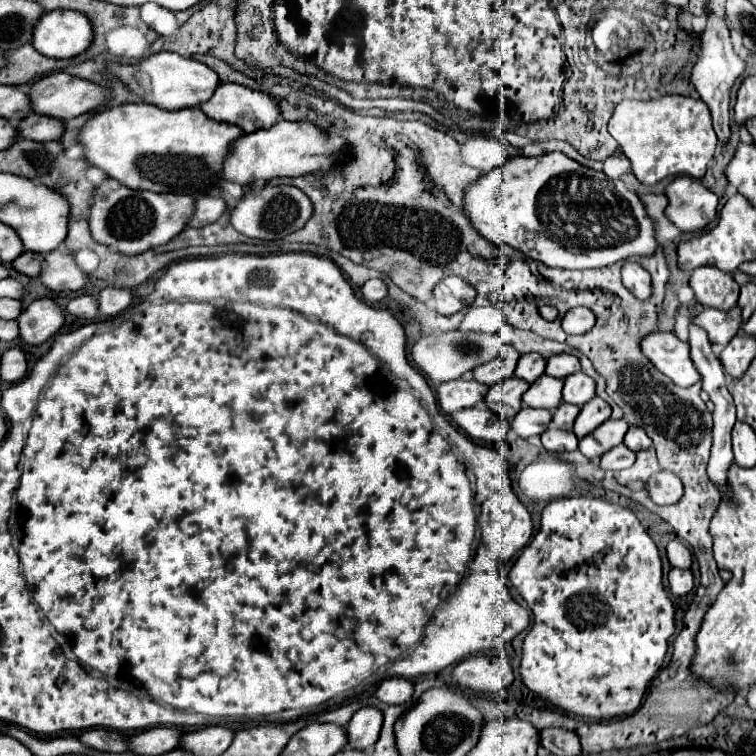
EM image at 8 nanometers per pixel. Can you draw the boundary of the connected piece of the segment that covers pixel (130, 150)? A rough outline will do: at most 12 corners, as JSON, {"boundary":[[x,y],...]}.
{"boundary":[[199,107],[91,117],[91,165],[131,189],[217,187],[239,127]]}

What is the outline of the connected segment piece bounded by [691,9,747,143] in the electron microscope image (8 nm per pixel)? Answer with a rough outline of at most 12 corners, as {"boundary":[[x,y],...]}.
{"boundary":[[707,11],[691,83],[717,137],[729,139],[729,101],[745,61],[725,17]]}

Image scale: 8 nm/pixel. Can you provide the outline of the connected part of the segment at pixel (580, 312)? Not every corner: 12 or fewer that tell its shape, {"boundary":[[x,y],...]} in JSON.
{"boundary":[[573,307],[561,325],[569,335],[587,333],[595,315],[587,307]]}

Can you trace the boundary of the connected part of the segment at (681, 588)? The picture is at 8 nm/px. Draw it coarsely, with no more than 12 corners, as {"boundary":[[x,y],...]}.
{"boundary":[[671,569],[669,589],[685,595],[693,589],[693,573]]}

